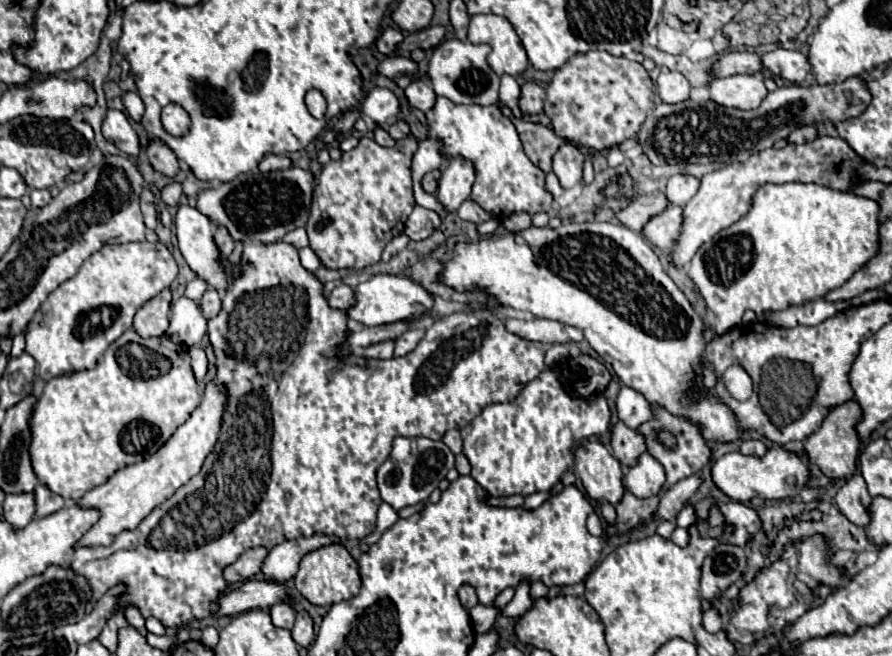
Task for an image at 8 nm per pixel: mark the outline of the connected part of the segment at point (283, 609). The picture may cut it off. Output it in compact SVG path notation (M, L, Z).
M288 602L282 604L274 604L270 608L270 616L272 616L272 624L276 628L286 628L290 630L294 626L294 608Z

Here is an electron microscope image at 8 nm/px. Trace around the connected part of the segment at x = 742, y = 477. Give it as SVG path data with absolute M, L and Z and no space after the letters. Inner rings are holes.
M784 448L768 450L764 458L744 456L742 452L730 452L724 454L720 460L716 460L712 466L712 482L736 502L748 502L756 496L766 500L796 496L802 490L802 484L806 484L806 480L808 480L808 468L804 458Z

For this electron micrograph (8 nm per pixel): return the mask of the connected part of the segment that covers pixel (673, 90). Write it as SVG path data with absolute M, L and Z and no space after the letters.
M662 70L656 80L656 86L658 86L660 100L668 104L682 102L690 94L690 82L686 80L686 76L672 70Z

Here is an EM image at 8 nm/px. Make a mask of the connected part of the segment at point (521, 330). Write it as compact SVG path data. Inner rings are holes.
M504 318L504 326L514 332L520 338L532 340L532 342L542 342L542 344L554 344L554 342L580 342L582 330L546 320L546 318L534 318L530 322L518 320L518 318Z

